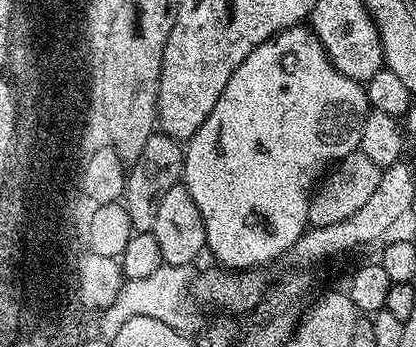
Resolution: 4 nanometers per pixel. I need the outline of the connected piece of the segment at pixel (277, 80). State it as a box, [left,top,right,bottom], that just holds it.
[181,27,368,270]

